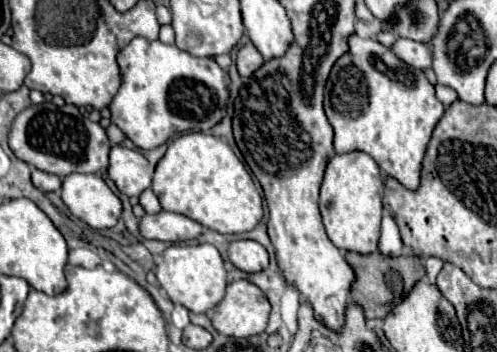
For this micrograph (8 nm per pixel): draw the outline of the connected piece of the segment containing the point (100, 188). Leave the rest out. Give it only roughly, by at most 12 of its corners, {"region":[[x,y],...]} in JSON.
{"region":[[99,175],[63,177],[61,199],[93,229],[115,227],[121,199]]}

